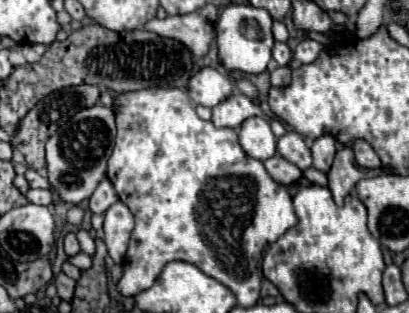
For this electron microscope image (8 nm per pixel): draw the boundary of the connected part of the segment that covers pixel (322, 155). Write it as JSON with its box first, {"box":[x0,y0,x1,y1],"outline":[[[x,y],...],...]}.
{"box":[312,137,336,173],"outline":[[[320,137],[312,141],[312,157],[314,157],[314,169],[328,173],[332,167],[332,161],[336,157],[336,141],[332,137]]]}

